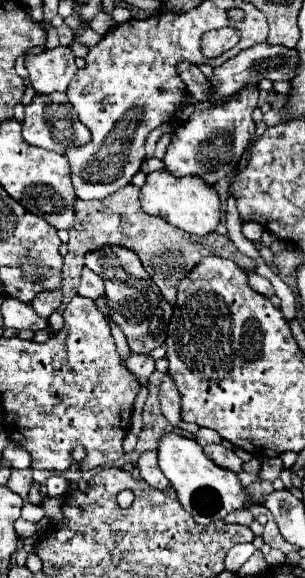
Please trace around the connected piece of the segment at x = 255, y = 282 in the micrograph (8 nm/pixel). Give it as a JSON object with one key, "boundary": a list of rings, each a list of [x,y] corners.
{"boundary":[[[248,272],[248,284],[250,284],[252,290],[258,290],[258,292],[264,294],[266,298],[274,296],[274,288],[272,288],[270,280],[264,278],[264,276],[260,276],[260,274],[256,274],[256,272]]]}

